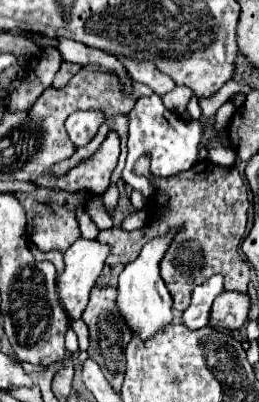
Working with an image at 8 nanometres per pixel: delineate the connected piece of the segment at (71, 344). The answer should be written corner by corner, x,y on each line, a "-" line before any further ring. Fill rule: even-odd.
67,314
67,320
69,320
69,330
67,330
67,336
65,336
65,346
67,346
67,352
69,354
73,354
73,352
77,352
77,348
79,348
79,344
77,344
77,334
73,332
73,318

